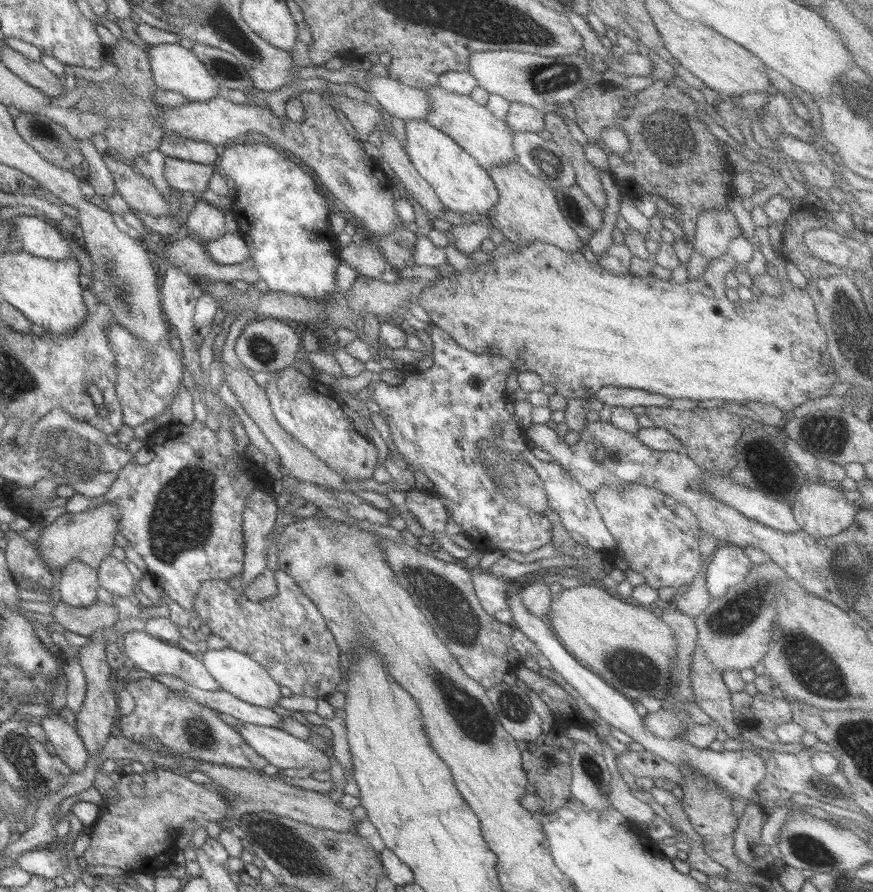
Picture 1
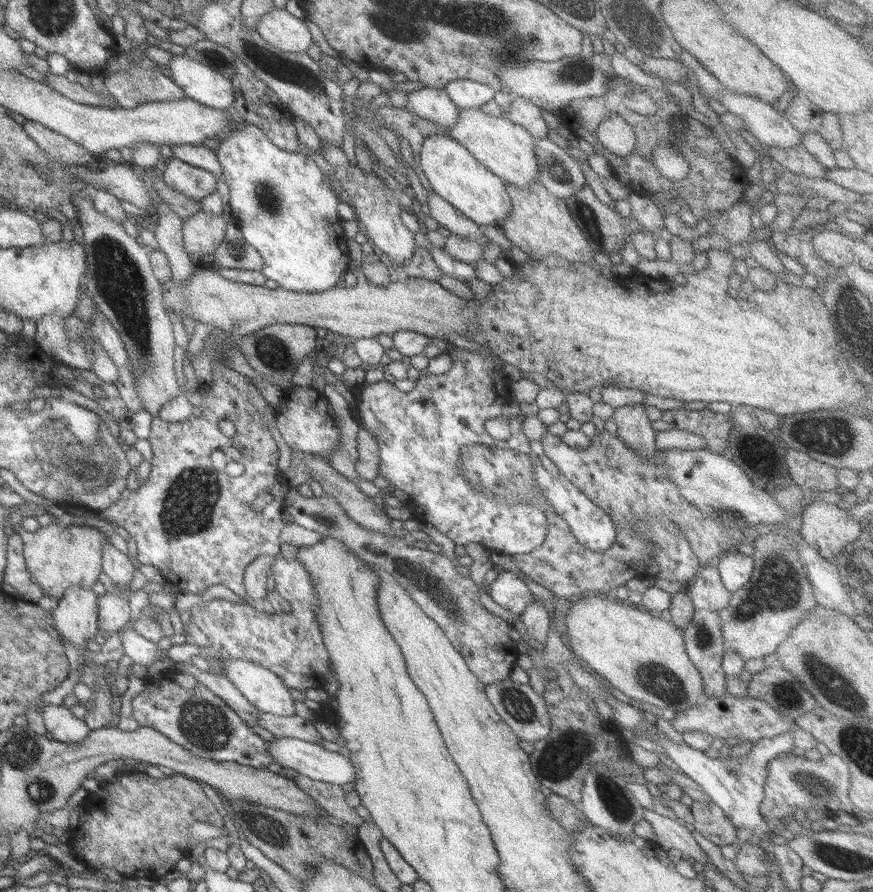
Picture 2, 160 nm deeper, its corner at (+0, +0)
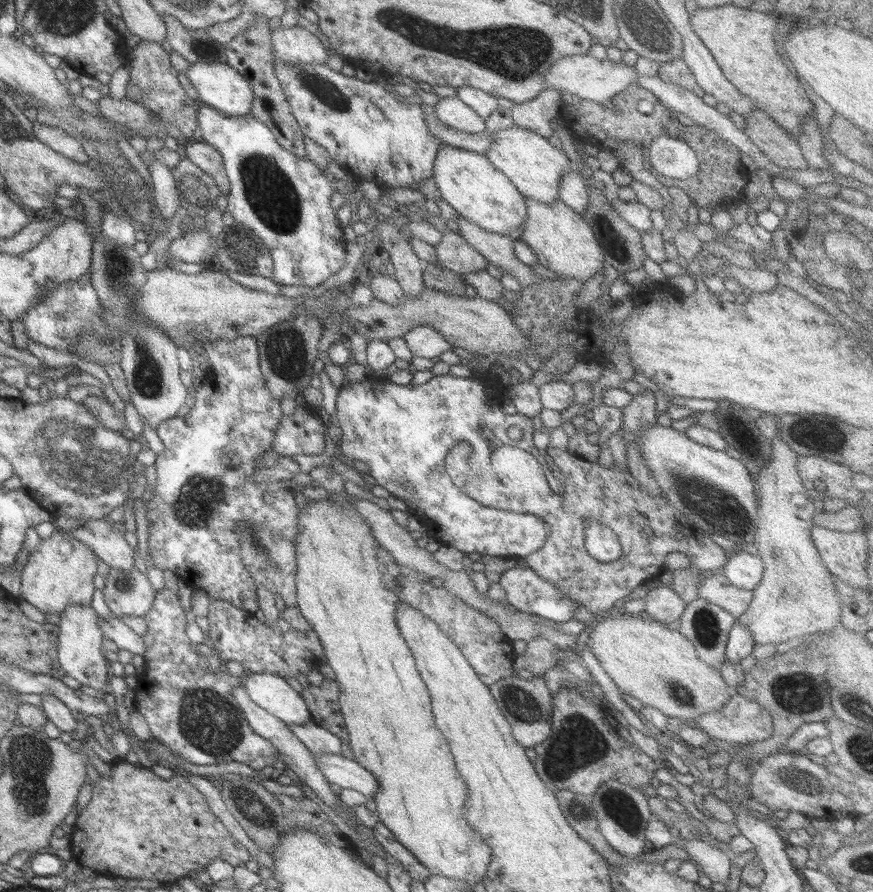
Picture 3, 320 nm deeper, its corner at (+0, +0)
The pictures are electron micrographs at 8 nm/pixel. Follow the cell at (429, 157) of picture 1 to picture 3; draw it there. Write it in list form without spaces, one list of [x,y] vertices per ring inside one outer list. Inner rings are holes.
[[[442,145],[433,159],[432,178],[443,202],[447,202],[463,220],[485,232],[508,236],[523,225],[526,215],[524,196],[481,154]]]

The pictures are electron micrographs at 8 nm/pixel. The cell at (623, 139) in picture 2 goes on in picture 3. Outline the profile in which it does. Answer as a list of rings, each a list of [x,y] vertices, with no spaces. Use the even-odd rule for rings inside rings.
[[[571,55],[559,58],[545,73],[543,90],[553,88],[555,92],[571,94],[583,101],[593,102],[594,104],[613,108],[611,100],[613,96],[627,87],[637,86],[638,75],[632,67],[626,66],[620,60],[612,63],[607,60],[596,60],[591,55]]]

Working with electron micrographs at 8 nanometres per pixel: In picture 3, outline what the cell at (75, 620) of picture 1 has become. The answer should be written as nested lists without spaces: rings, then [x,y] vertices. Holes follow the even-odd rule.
[[[135,566],[125,572],[109,568],[104,584],[104,603],[115,618],[120,614],[143,616],[155,598],[156,592],[151,588],[146,573],[139,572]]]

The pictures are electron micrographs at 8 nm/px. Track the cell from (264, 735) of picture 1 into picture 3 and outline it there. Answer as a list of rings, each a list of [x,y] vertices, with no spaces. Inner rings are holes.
[[[326,754],[314,756],[314,761],[327,783],[359,792],[366,799],[373,798],[377,793],[377,780],[353,759],[341,754]]]

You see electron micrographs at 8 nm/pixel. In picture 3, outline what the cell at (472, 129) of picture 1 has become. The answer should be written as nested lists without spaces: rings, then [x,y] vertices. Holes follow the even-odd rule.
[[[512,126],[491,132],[492,143],[483,153],[486,160],[509,182],[516,186],[517,192],[541,204],[551,204],[558,200],[559,179],[563,173],[574,170],[569,158],[560,149],[553,147],[546,138],[530,130]]]

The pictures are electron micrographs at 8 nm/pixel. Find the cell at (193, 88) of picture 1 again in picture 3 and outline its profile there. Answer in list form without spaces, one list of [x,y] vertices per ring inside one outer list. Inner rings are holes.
[[[189,64],[185,77],[197,94],[197,104],[225,116],[245,116],[251,111],[251,86],[227,64]]]

